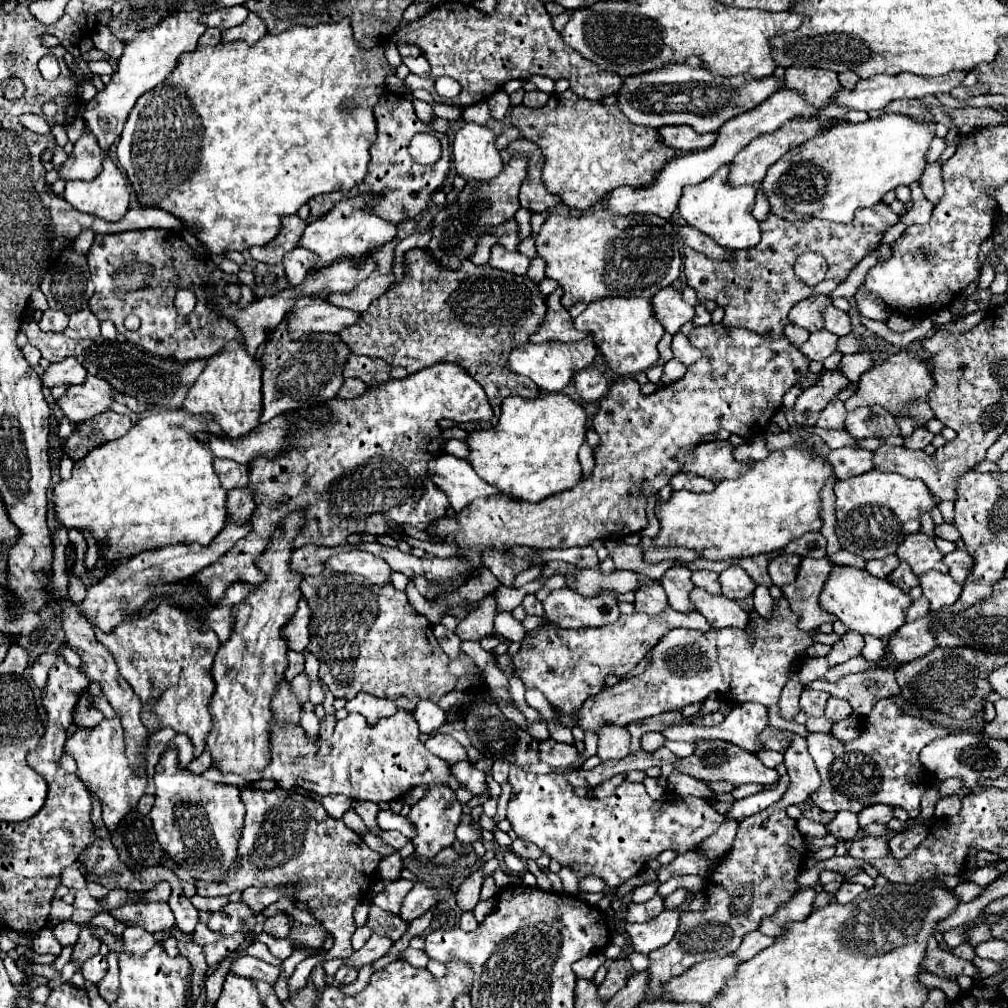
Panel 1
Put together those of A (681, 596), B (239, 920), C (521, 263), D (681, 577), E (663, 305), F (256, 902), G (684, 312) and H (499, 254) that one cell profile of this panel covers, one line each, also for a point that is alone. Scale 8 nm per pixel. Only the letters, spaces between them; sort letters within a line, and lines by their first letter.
A D
B
C H
E G
F

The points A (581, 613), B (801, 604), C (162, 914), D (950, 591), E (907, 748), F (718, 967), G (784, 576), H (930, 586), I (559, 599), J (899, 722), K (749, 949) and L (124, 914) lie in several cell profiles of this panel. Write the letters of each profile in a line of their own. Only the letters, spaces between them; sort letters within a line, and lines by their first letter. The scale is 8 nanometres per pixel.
A I
B
C L
D H
E J
F
G
K

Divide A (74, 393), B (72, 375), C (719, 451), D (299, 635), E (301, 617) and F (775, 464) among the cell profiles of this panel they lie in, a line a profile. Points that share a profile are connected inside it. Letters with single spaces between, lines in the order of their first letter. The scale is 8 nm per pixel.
A
B
C
D E
F

